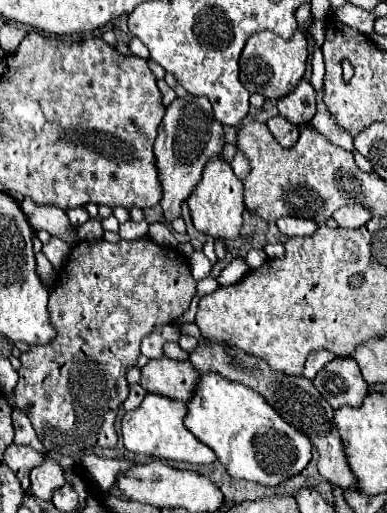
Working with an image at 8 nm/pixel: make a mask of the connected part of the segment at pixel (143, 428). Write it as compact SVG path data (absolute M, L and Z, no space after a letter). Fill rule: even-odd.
M147 394L137 410L125 412L125 416L123 416L121 434L123 434L125 450L129 450L133 454L191 462L191 464L215 462L217 460L215 452L209 446L205 446L201 440L197 440L183 426L183 416L185 416L185 402L163 398L159 394Z

